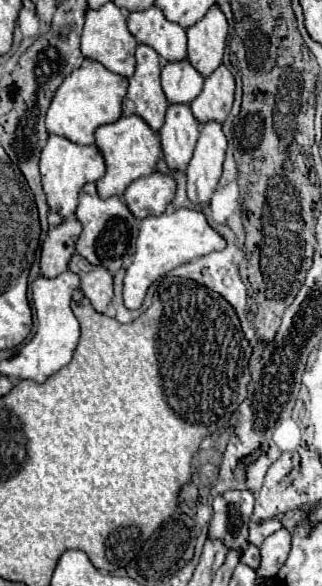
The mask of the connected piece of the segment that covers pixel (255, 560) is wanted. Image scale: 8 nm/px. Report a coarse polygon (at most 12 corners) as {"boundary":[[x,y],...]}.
{"boundary":[[249,545],[240,561],[256,570],[260,564],[260,551]]}

